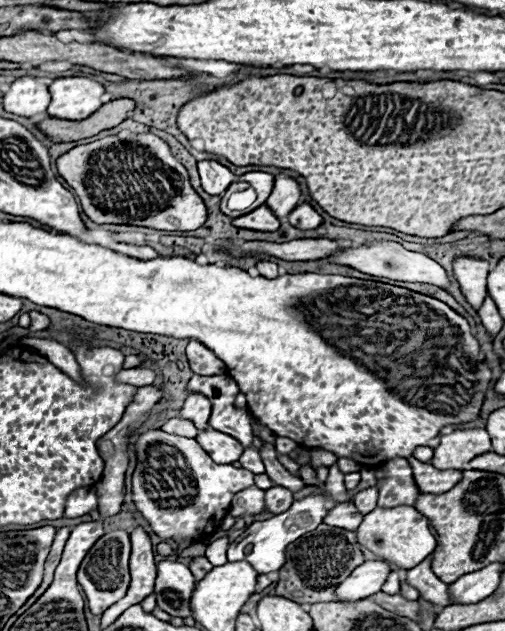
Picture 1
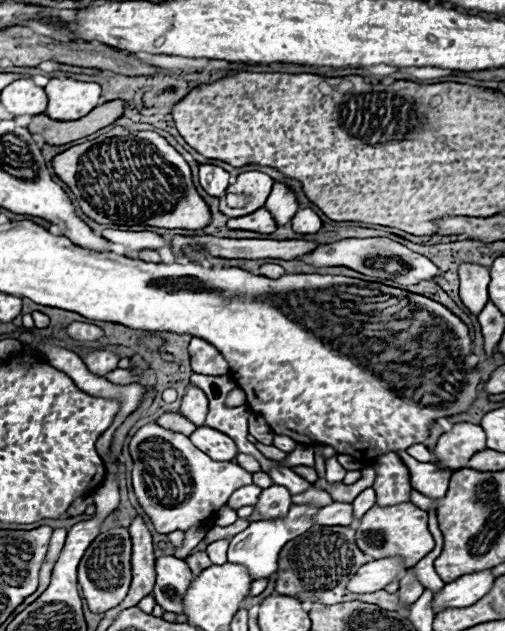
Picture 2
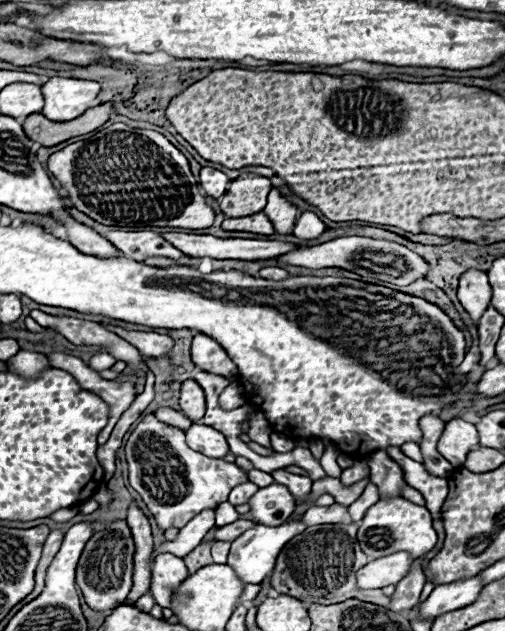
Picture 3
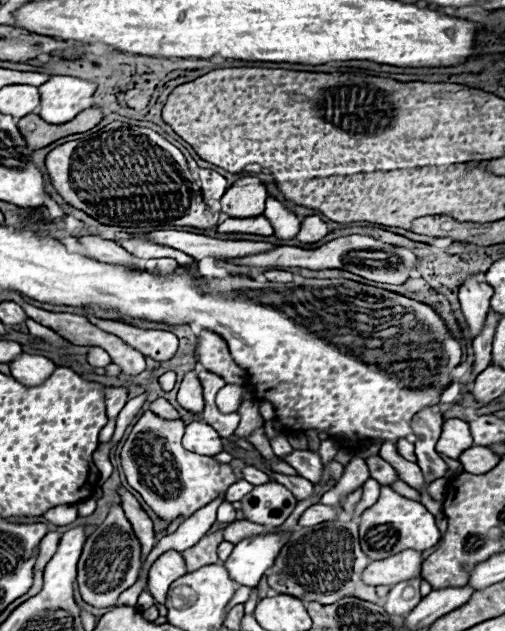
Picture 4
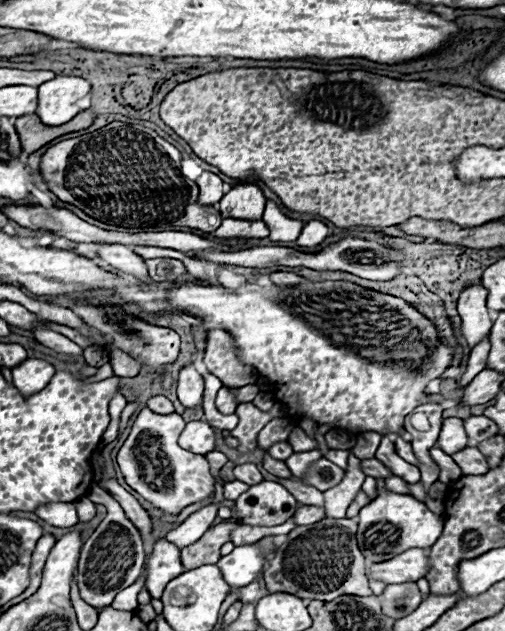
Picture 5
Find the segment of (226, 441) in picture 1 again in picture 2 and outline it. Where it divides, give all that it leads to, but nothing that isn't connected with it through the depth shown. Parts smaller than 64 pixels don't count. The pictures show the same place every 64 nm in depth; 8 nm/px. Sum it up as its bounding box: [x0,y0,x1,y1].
[190,426,238,460]

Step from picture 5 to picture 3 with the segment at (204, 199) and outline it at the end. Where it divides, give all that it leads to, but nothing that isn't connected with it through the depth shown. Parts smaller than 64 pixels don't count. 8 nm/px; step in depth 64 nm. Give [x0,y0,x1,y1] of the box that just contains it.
[200,168,230,198]

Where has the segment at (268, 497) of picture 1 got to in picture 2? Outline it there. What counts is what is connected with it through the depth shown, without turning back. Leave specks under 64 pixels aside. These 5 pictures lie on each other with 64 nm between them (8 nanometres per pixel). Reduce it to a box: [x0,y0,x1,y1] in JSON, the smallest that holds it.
[254,484,290,520]

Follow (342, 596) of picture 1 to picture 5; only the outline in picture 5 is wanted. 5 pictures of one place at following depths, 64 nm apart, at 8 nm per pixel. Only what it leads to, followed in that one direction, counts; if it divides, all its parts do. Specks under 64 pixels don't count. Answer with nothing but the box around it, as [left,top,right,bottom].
[370,548,430,584]

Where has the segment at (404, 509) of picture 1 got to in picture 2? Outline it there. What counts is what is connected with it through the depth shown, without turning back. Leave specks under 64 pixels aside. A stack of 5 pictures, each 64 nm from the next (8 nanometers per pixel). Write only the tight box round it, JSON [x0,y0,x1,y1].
[356,502,434,568]

